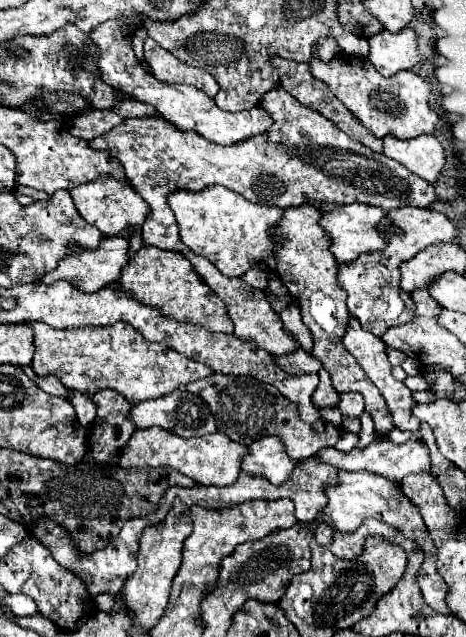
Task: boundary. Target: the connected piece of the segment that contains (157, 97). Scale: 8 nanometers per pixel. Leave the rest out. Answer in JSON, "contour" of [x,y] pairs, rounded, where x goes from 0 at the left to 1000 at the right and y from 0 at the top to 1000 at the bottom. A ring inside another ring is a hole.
{"contour":[[[232,31],[193,50],[193,78],[202,78],[210,85],[206,104],[215,110],[219,129],[227,129],[245,141],[258,141],[262,148],[270,148],[279,154],[292,154],[309,163],[330,166],[339,173],[339,179],[352,188],[361,188],[365,195],[373,195],[382,204],[416,204],[429,214],[438,214],[442,220],[464,223],[464,226],[515,223],[536,214],[562,210],[579,201],[579,185],[549,166],[536,173],[502,176],[502,179],[481,176],[464,166],[464,160],[455,154],[446,154],[438,144],[429,144],[416,135],[348,132],[326,116],[313,116],[288,85],[288,75],[283,75],[288,57],[292,57],[288,41],[270,41],[270,35],[245,35],[245,31]]]}

